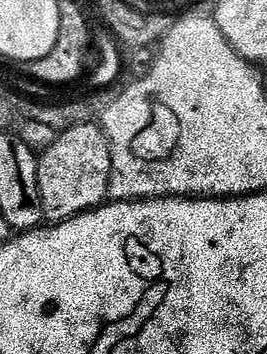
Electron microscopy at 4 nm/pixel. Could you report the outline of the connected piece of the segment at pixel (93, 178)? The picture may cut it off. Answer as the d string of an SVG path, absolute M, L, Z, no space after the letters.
M98 124L64 129L49 148L42 150L39 157L39 190L43 199L43 216L51 223L68 221L70 217L99 208L108 200L111 192L111 142Z

